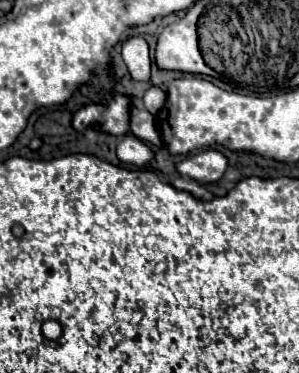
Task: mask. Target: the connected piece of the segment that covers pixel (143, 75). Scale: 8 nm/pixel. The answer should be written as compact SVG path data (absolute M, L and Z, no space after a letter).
M131 37L123 43L123 61L135 81L149 81L151 79L151 55L149 45L143 37Z

